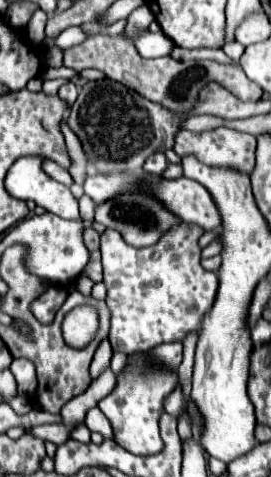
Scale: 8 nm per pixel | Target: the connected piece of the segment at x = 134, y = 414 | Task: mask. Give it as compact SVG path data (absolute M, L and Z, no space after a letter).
M145 352L131 356L123 372L117 376L117 384L109 396L99 402L99 408L105 412L115 430L115 442L133 454L155 454L163 448L159 436L159 418L165 412L165 398L179 386L177 370L167 370L155 362Z

